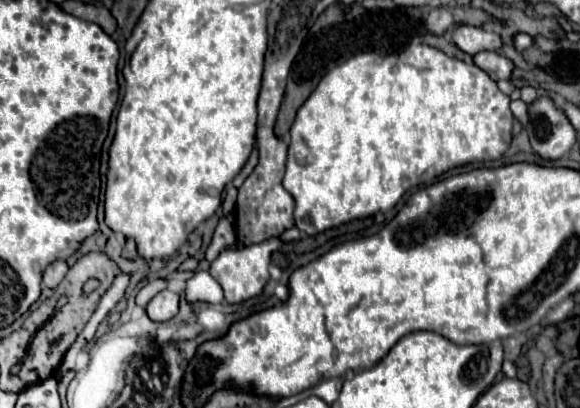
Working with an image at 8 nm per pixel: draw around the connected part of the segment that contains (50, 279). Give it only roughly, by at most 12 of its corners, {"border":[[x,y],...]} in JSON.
{"border":[[55,261],[43,273],[43,285],[49,289],[63,281],[65,261]]}

